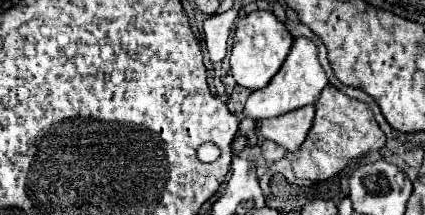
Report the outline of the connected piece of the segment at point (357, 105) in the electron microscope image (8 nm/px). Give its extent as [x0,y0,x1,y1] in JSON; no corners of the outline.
[289,85,385,181]

